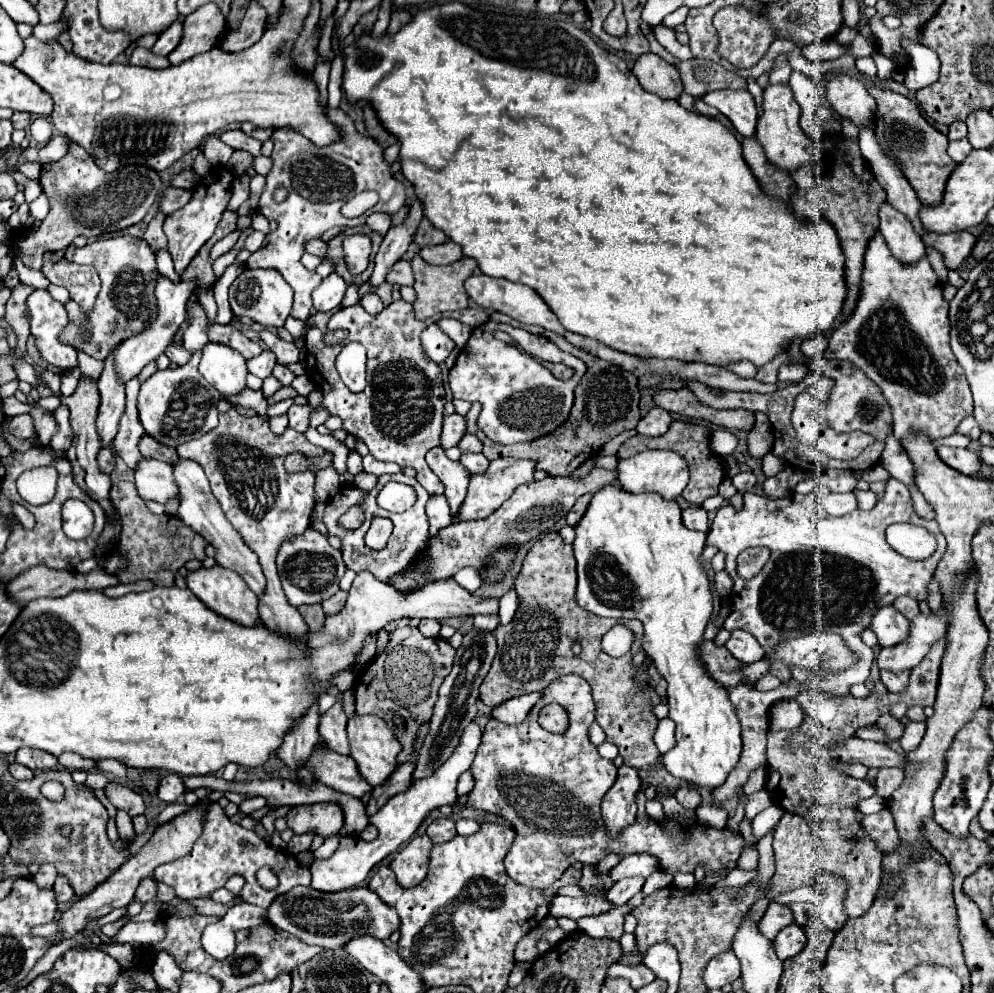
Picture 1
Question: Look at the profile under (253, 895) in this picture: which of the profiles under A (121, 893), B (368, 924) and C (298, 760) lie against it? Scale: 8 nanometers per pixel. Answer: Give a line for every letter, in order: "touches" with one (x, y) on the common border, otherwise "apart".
A: touches (192, 845)
B: touches (287, 892)
C: apart

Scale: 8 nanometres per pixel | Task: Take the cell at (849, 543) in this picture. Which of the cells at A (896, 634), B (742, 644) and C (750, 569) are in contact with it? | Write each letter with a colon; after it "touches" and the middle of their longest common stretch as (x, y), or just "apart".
A: touches (875, 612)
B: touches (753, 637)
C: touches (761, 568)

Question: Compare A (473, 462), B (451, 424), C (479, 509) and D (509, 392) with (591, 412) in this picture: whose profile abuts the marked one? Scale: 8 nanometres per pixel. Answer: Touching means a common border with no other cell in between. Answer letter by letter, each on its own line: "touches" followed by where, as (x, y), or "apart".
A: touches (486, 457)
B: touches (466, 423)
C: touches (518, 458)
D: touches (556, 427)

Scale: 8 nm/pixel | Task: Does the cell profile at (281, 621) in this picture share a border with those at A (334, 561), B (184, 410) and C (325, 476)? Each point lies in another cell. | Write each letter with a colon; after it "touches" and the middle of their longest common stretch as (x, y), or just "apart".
A: touches (277, 568)
B: touches (200, 435)
C: touches (314, 487)

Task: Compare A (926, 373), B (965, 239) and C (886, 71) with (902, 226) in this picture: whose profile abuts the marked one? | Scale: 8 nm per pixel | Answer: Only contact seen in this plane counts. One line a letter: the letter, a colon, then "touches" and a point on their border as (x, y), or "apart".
A: touches (894, 255)
B: touches (923, 241)
C: apart

